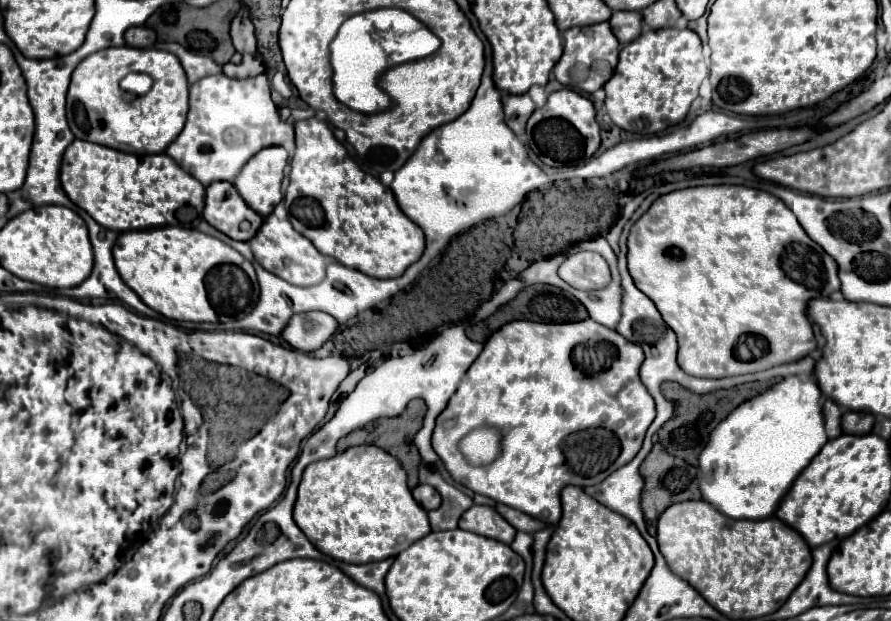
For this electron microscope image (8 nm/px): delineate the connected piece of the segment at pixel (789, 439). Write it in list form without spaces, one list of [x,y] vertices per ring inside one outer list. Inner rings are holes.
[[[785,377],[765,393],[741,403],[711,433],[699,455],[699,491],[707,503],[731,519],[769,519],[797,475],[827,443],[821,391],[815,381]],[[769,485],[771,489],[763,489]]]

